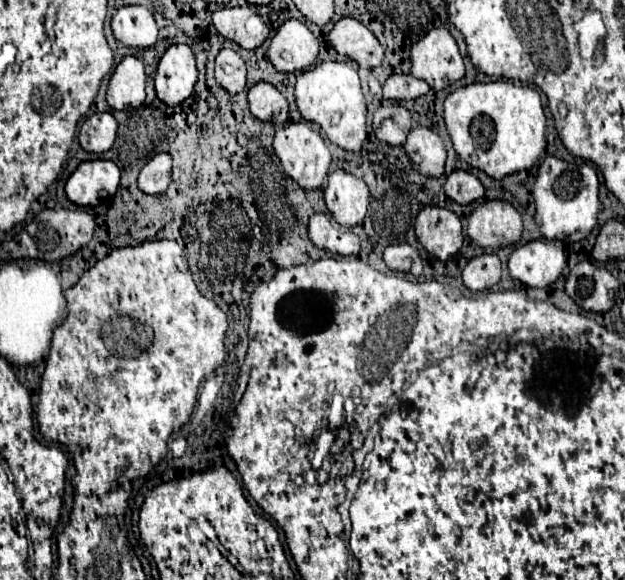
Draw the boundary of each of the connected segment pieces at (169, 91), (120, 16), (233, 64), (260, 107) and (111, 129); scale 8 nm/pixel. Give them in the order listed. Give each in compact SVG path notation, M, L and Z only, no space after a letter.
M171 45L157 67L155 89L157 97L165 105L181 105L187 97L191 97L195 83L199 77L195 53L189 45Z
M127 5L117 9L111 27L115 39L125 47L151 47L159 37L153 13L141 5Z
M221 49L215 59L215 79L229 93L243 91L247 81L247 67L241 55L233 49Z
M259 81L249 89L249 109L261 121L271 121L275 117L275 123L279 121L279 125L283 125L289 117L289 103L287 103L285 95L275 85L271 85L267 81Z
M95 113L87 117L79 131L79 143L87 153L105 153L117 135L117 121L111 113Z

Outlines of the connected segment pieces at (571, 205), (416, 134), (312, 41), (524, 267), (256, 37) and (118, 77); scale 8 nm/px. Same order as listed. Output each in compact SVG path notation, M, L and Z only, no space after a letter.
M545 157L533 187L537 217L541 219L541 233L545 239L581 241L597 225L599 213L599 183L597 173L589 163L567 163L557 157Z
M413 127L407 135L407 143L403 145L409 155L413 167L427 177L441 177L445 173L445 143L443 139L431 131L429 127Z
M287 19L271 39L267 53L277 71L301 71L315 63L319 41L301 21Z
M529 241L515 247L509 257L509 273L513 279L529 287L547 287L563 271L563 249L549 241Z
M221 7L213 13L217 31L243 49L257 49L269 35L267 23L253 7Z
M125 57L117 67L109 81L107 103L113 109L131 111L145 103L145 65L139 57Z

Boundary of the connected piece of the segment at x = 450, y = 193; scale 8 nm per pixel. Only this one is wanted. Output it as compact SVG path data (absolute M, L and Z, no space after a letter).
M457 169L447 177L445 193L449 199L453 199L461 205L467 205L467 203L483 197L483 185L473 173Z

